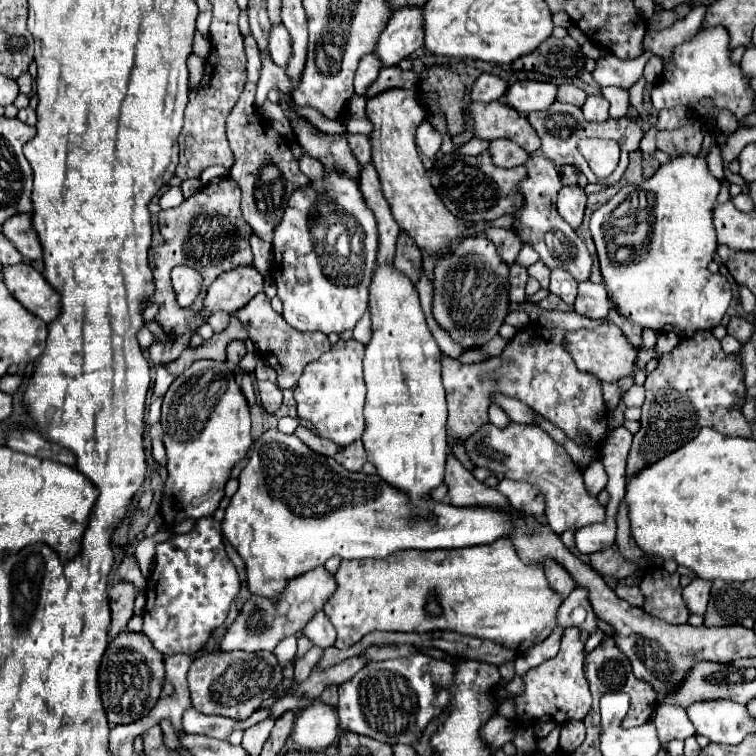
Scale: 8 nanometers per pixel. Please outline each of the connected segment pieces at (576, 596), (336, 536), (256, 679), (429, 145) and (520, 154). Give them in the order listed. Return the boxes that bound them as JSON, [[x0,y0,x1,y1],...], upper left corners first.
[[557,588,597,634],[221,430,519,598],[189,650,283,720],[417,122,441,156],[487,140,527,168]]

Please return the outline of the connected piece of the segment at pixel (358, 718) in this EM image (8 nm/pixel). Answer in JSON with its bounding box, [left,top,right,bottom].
[339,654,453,746]

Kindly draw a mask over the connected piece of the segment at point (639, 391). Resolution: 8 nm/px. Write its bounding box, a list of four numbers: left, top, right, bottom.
[623,384,645,406]

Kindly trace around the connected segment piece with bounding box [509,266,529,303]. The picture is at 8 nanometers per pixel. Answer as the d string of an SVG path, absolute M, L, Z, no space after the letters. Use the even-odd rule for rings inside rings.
M511 266L511 272L509 272L510 284L517 284L518 286L518 303L525 300L525 284L527 284L527 268L523 266Z

